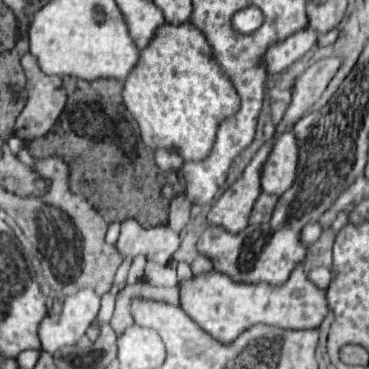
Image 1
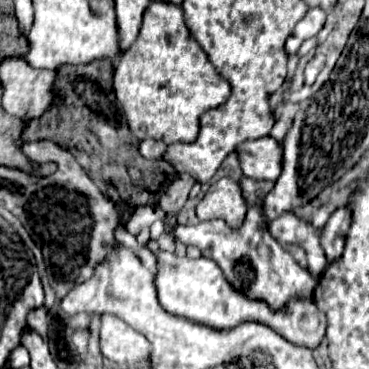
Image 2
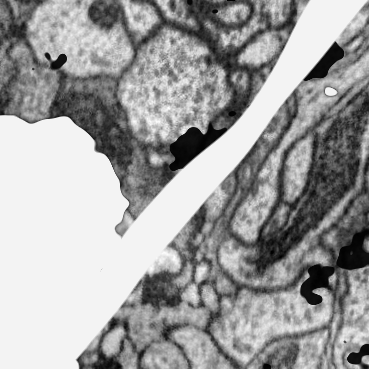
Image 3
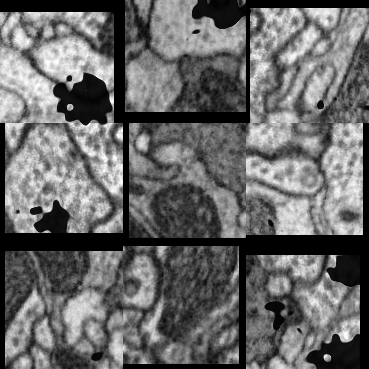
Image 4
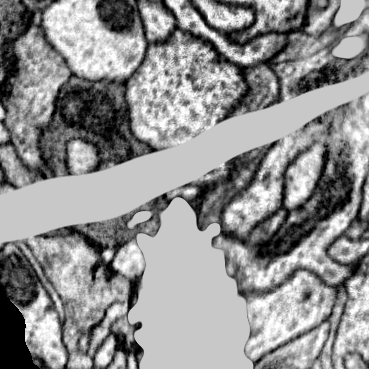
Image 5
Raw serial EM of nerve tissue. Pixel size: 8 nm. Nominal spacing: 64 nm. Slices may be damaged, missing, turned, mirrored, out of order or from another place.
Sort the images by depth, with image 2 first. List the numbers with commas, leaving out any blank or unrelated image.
2, 4, 1, 3, 5

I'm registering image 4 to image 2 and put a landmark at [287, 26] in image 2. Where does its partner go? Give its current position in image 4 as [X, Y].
[287, 33]

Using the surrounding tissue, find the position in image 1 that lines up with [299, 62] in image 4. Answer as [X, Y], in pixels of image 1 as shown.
[298, 58]

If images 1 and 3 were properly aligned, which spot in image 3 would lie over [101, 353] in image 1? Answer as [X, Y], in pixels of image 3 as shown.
[116, 365]

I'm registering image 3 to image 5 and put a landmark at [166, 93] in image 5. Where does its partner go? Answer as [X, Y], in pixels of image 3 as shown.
[162, 100]

